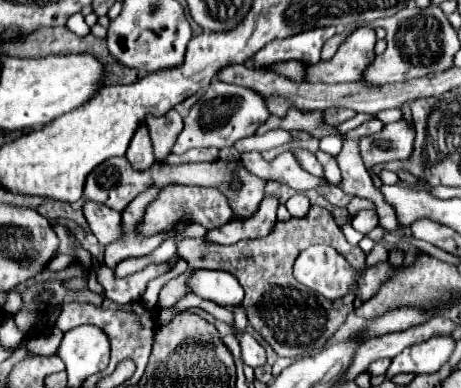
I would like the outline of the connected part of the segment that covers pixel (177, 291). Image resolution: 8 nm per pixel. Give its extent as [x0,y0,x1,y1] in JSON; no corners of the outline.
[158,271,192,307]

